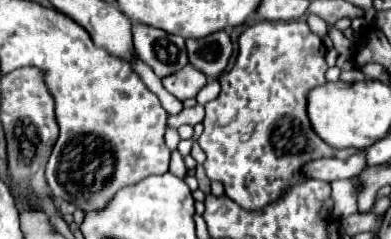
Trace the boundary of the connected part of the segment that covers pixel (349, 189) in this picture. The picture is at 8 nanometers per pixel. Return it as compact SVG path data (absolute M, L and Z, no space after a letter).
M337 180L331 184L333 188L333 218L343 220L357 212L357 194L355 194L355 180Z

